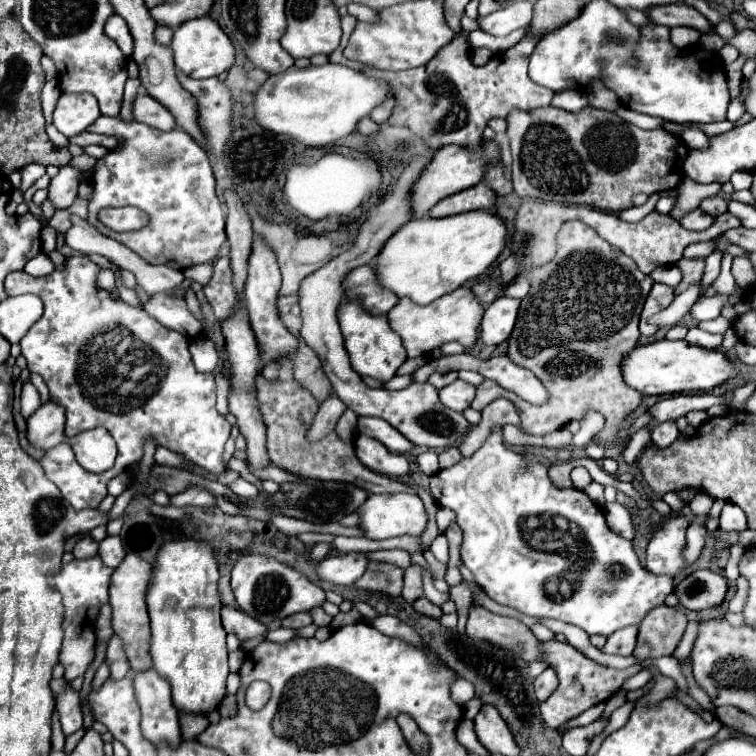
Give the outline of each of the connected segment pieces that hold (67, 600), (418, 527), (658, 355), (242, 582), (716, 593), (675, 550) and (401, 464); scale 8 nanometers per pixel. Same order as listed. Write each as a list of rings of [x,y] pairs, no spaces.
[[[93,557],[93,559],[85,559],[85,561],[73,559],[71,563],[63,565],[61,571],[55,575],[57,577],[57,589],[59,589],[59,593],[63,597],[63,605],[65,605],[65,621],[63,621],[65,639],[63,639],[59,663],[65,667],[65,679],[67,681],[73,681],[75,677],[83,675],[95,657],[93,625],[95,625],[95,617],[99,613],[99,607],[103,603],[107,603],[107,599],[109,599],[107,589],[109,589],[111,573],[113,573],[111,567],[105,567],[99,557]]]
[[[395,493],[395,495],[369,495],[367,501],[359,507],[361,513],[361,529],[369,539],[391,539],[401,535],[421,537],[427,529],[429,515],[425,511],[423,501],[411,493]]]
[[[653,341],[647,345],[637,345],[621,359],[623,381],[643,395],[673,395],[687,391],[707,391],[715,385],[737,375],[735,367],[727,361],[725,353],[711,351],[703,347],[693,347],[687,341]]]
[[[243,555],[233,571],[231,571],[231,589],[235,593],[235,599],[239,607],[253,615],[257,621],[271,623],[275,619],[285,619],[287,615],[299,613],[299,611],[311,611],[313,607],[321,605],[325,601],[325,591],[305,579],[301,571],[277,561],[269,559],[265,555]]]
[[[709,569],[693,571],[683,581],[675,585],[673,591],[679,599],[679,605],[689,611],[701,611],[709,607],[717,607],[727,593],[725,579]]]
[[[671,517],[653,535],[647,545],[647,569],[655,575],[677,575],[683,569],[681,551],[685,547],[685,529],[689,521],[685,517]]]
[[[357,435],[355,453],[365,467],[379,471],[381,475],[403,477],[409,473],[405,457],[395,457],[383,443],[377,443],[377,439],[369,439],[367,435]]]

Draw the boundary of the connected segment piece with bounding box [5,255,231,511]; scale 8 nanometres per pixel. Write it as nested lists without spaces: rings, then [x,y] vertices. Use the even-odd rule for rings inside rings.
[[[73,255],[67,259],[63,271],[55,269],[47,277],[33,277],[25,271],[15,271],[5,279],[7,295],[35,293],[45,303],[43,317],[27,331],[27,335],[21,339],[19,345],[21,345],[21,353],[27,359],[29,371],[39,373],[49,387],[51,399],[67,409],[65,435],[73,437],[81,431],[101,425],[109,429],[109,433],[117,443],[117,461],[105,473],[87,473],[73,459],[73,451],[67,443],[59,443],[57,447],[49,449],[45,457],[39,461],[41,467],[45,469],[45,475],[61,489],[61,495],[65,495],[65,499],[77,511],[95,509],[107,497],[109,479],[123,473],[131,463],[143,457],[143,439],[147,435],[153,435],[157,445],[181,453],[189,461],[207,469],[209,473],[219,475],[227,469],[223,461],[223,447],[231,433],[231,425],[227,423],[225,417],[219,415],[215,407],[213,373],[199,373],[195,369],[189,353],[189,341],[181,333],[171,331],[161,323],[157,323],[155,319],[151,319],[143,309],[129,307],[121,299],[111,299],[105,289],[97,287],[97,273],[99,267],[93,261],[89,261],[89,257]],[[115,327],[121,327],[119,337],[107,337],[107,341],[105,337],[95,339],[97,335],[109,333]]]

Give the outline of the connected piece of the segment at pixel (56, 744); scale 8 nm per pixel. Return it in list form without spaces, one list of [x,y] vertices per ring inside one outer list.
[[[57,713],[53,715],[53,735],[51,735],[51,743],[53,743],[53,749],[55,749],[55,751],[63,749],[63,745],[65,745],[65,735],[63,735],[63,731],[61,731]]]

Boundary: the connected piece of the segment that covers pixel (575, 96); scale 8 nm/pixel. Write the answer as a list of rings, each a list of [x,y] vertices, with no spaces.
[[[563,91],[563,93],[555,93],[551,105],[565,109],[569,113],[577,113],[577,111],[585,109],[589,105],[589,101],[583,91]]]

